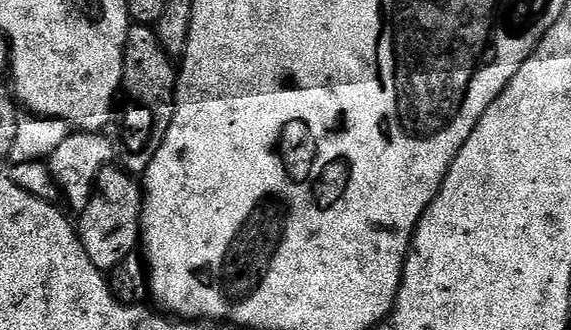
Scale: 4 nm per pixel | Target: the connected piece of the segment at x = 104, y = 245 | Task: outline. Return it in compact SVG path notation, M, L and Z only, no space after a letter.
M104 167L95 180L95 191L91 193L91 201L78 213L77 231L79 244L85 246L85 254L89 254L89 262L97 266L99 271L110 274L125 258L129 258L140 247L141 225L143 222L143 189L140 181L122 167Z

